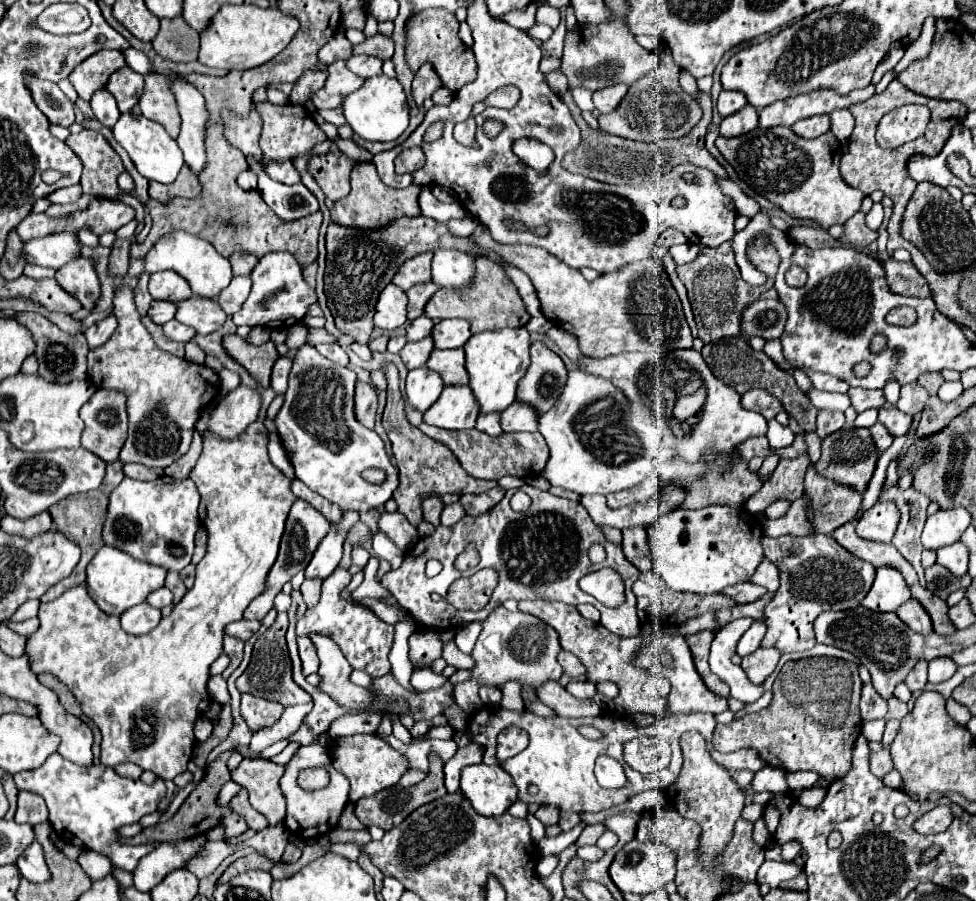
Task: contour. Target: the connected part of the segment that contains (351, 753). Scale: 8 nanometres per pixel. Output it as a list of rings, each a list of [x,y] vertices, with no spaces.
[[[353,734],[347,738],[331,740],[329,750],[333,752],[333,766],[351,782],[351,802],[357,802],[365,796],[373,796],[383,788],[395,786],[409,768],[405,756],[393,750],[389,742],[385,742],[377,734]]]

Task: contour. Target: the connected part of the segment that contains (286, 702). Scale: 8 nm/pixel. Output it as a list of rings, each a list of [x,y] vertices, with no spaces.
[[[283,612],[283,614],[277,614],[277,620],[273,622],[273,626],[263,636],[259,636],[259,640],[255,642],[249,668],[237,678],[237,688],[241,694],[247,692],[253,696],[263,696],[265,700],[275,700],[275,702],[283,704],[285,708],[311,702],[311,694],[307,694],[303,688],[299,688],[293,680],[291,658],[289,658],[287,644],[285,644],[285,632],[287,632],[287,614]]]

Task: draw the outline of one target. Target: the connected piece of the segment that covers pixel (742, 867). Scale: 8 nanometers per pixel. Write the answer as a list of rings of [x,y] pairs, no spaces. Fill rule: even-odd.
[[[739,818],[735,824],[733,840],[723,852],[723,872],[735,876],[739,882],[755,880],[755,874],[765,860],[763,848],[757,846],[751,838],[751,830],[753,824]]]

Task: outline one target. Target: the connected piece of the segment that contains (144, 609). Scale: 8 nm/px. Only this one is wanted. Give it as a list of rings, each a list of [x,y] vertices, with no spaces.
[[[143,602],[121,614],[121,628],[127,634],[139,636],[139,634],[153,630],[159,624],[159,620],[161,620],[161,612],[153,606],[149,606],[147,602]]]

